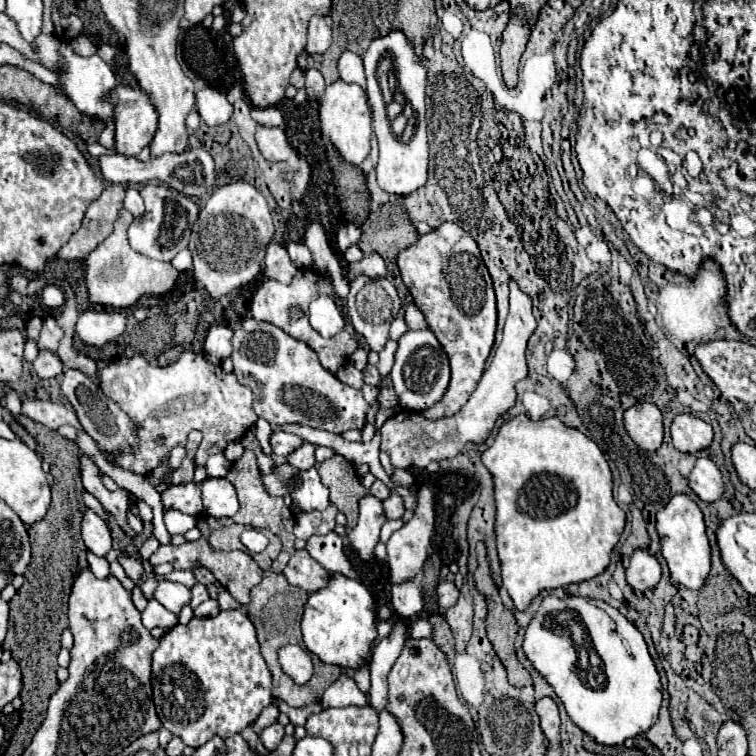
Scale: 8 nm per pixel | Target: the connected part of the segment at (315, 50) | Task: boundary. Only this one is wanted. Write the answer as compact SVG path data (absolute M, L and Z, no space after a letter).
M313 16L309 22L307 32L307 54L323 54L331 46L331 30L327 26L327 20L321 16Z

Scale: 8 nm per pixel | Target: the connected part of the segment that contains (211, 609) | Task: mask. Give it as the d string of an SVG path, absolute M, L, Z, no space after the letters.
M207 600L207 602L203 602L203 604L199 604L197 608L195 608L195 616L197 618L203 618L203 616L215 616L215 614L219 614L219 606L217 606L217 600Z

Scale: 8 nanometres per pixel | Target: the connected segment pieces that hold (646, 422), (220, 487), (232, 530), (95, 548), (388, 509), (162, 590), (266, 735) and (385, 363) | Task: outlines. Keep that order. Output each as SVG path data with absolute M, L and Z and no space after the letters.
M635 404L623 414L627 434L639 448L655 452L663 442L663 414L655 404Z
M207 478L201 488L201 496L203 496L205 516L223 518L223 516L233 516L239 510L237 492L233 484L227 482L225 478Z
M225 526L225 528L219 528L215 530L211 536L209 536L209 544L211 548L215 550L243 550L243 544L239 542L239 534L243 532L245 526Z
M87 510L83 516L81 536L87 550L93 552L95 556L105 556L111 550L111 532L93 510Z
M391 494L391 496L383 502L383 510L385 510L385 518L387 518L387 520L401 518L401 516L403 516L403 512L405 512L403 498L401 498L399 494Z
M159 580L153 598L155 598L157 602L161 602L169 612L179 614L181 606L189 604L189 600L191 600L191 590L189 590L187 586L183 586L183 584L171 582L171 580Z
M271 724L271 726L267 726L261 734L259 734L259 738L261 738L261 742L263 742L263 746L271 752L281 740L283 740L283 736L285 736L285 730L283 730L283 726L281 724Z
M389 340L389 342L385 344L385 348L379 352L379 362L377 362L377 368L379 368L379 374L381 374L381 384L379 384L379 388L383 386L383 382L387 380L389 372L391 372L391 364L393 364L395 350L397 350L397 342Z

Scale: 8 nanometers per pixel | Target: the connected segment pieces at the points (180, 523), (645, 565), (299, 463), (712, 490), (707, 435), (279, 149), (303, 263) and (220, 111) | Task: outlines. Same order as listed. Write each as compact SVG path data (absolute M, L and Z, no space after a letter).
M177 510L165 512L165 526L167 526L169 534L185 534L187 530L195 528L195 524L197 524L195 516L189 516L189 514L183 514Z
M635 550L633 556L629 558L625 574L627 574L627 584L635 592L643 594L647 590L653 590L661 580L661 566L657 558L649 554L649 550Z
M303 442L295 452L287 456L289 464L299 470L309 470L315 464L315 446L309 442Z
M697 458L687 484L703 502L715 502L723 496L721 472L709 458Z
M677 414L671 422L673 446L681 452L705 450L713 440L713 428L693 414Z
M259 126L257 128L257 144L259 144L259 150L261 154L267 158L267 160L287 160L293 150L291 146L287 144L287 136L283 130L279 128L265 128L265 126Z
M291 242L287 244L287 252L291 256L291 262L297 268L309 268L311 266L311 252L303 242Z
M207 84L197 86L195 106L197 106L197 112L199 112L201 120L203 120L207 126L225 124L225 122L231 118L231 114L233 114L233 106L227 102L225 94L213 90L213 88L207 86Z

